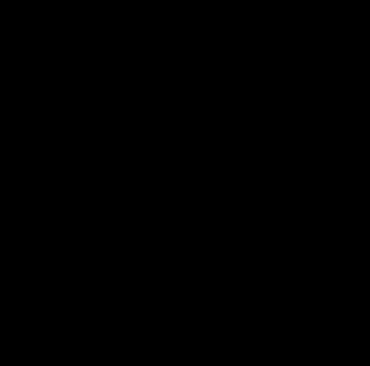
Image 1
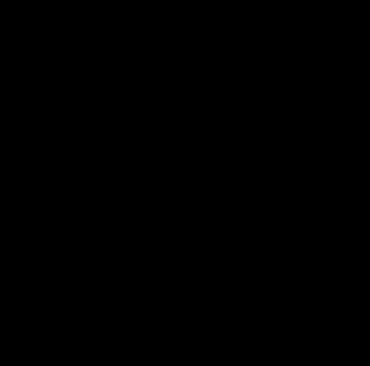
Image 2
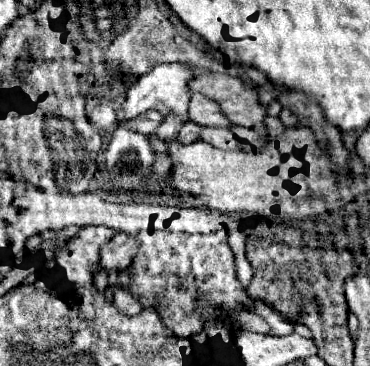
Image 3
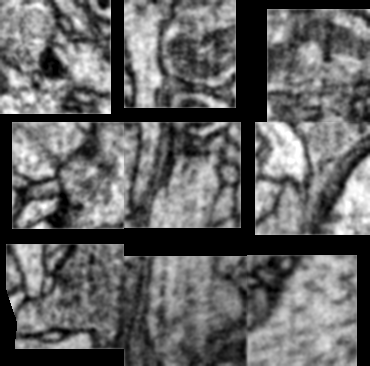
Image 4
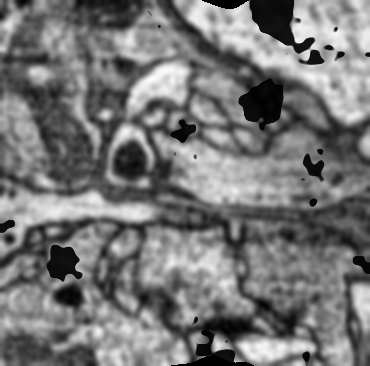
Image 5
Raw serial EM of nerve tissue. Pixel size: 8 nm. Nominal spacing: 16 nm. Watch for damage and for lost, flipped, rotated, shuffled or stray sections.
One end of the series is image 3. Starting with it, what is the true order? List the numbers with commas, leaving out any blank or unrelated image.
3, 4, 5

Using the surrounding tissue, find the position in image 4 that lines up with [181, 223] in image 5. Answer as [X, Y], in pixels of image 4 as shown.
[138, 169]

